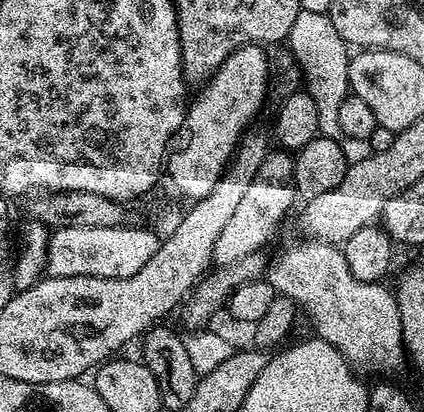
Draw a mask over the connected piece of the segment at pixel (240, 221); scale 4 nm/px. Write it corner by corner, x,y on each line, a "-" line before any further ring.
282,149
270,150
260,164
259,174
251,181
231,215
230,222
223,227
215,243
213,263
216,266
230,265
244,256
260,252
276,233
294,203
297,203
293,185
294,163
290,152

